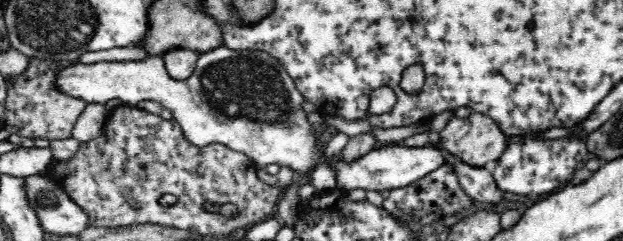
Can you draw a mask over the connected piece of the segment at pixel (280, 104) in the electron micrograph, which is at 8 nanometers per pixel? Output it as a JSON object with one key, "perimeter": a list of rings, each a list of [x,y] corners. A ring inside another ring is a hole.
{"perimeter":[[[218,46],[214,50],[199,53],[197,66],[189,78],[184,81],[176,81],[166,73],[164,61],[161,57],[154,56],[145,61],[122,62],[97,62],[86,64],[75,62],[59,72],[56,80],[58,91],[74,98],[86,101],[89,104],[102,104],[118,99],[130,106],[136,106],[142,100],[152,100],[172,111],[173,119],[182,128],[187,140],[198,147],[206,147],[215,143],[222,144],[243,153],[255,163],[257,169],[262,169],[269,164],[287,166],[297,174],[309,174],[316,166],[320,165],[324,158],[320,144],[322,140],[314,134],[314,130],[308,120],[307,114],[302,110],[304,104],[302,94],[298,93],[295,83],[282,63],[267,52],[262,50],[232,50],[231,48]]]}

